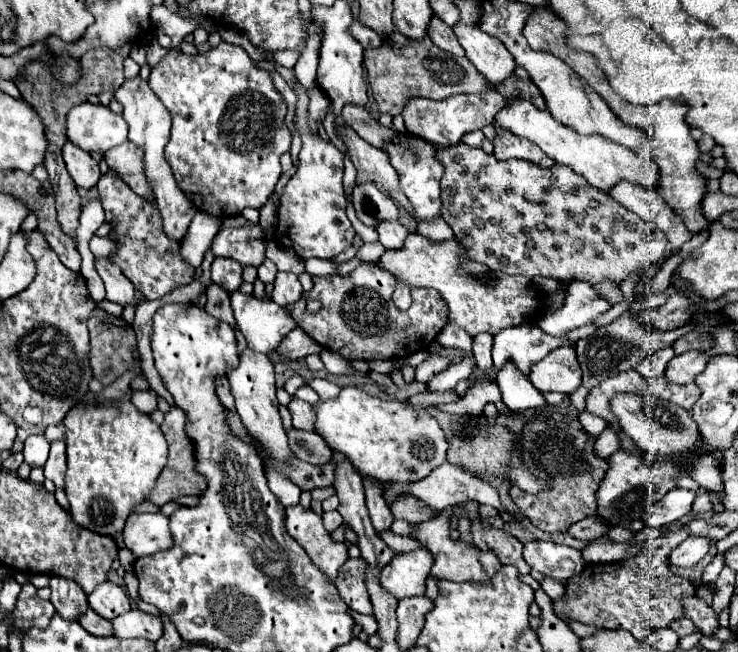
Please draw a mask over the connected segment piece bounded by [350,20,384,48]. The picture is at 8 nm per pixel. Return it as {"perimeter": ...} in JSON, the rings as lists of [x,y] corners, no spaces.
{"perimeter":[[[354,20],[354,24],[350,26],[350,34],[354,34],[354,38],[358,38],[358,42],[364,46],[364,48],[378,48],[382,46],[382,36],[374,30],[370,30],[368,26],[360,24],[358,20]]]}

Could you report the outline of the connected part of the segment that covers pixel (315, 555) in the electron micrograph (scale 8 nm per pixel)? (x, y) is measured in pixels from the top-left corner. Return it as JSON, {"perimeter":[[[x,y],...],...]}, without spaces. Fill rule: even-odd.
{"perimeter":[[[290,506],[286,508],[286,530],[300,542],[312,562],[334,584],[338,568],[348,560],[348,552],[344,544],[330,540],[330,534],[320,522],[320,516],[302,506]]]}

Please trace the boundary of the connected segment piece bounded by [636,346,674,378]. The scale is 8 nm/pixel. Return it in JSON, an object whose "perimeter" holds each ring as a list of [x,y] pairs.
{"perimeter":[[[666,348],[666,350],[658,350],[654,352],[652,356],[644,358],[642,362],[638,362],[636,370],[644,376],[644,378],[660,378],[664,376],[664,370],[666,370],[666,364],[674,358],[674,348]]]}

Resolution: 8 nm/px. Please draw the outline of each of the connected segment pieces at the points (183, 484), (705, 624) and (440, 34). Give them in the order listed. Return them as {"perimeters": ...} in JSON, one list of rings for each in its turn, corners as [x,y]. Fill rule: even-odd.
{"perimeters":[[[[172,406],[170,412],[164,414],[164,422],[160,424],[162,432],[166,436],[170,454],[168,454],[168,464],[156,482],[154,494],[150,496],[150,502],[158,504],[158,506],[164,506],[166,502],[172,502],[178,496],[200,496],[208,486],[206,478],[196,470],[196,450],[194,450],[192,438],[186,434],[186,424],[188,424],[188,418],[186,418],[184,410],[178,406]]],[[[698,596],[686,598],[684,610],[686,610],[686,616],[694,622],[694,626],[698,626],[698,630],[704,636],[714,636],[714,632],[720,628],[718,614],[708,604],[704,604],[704,600],[700,600]]],[[[434,14],[432,20],[430,20],[428,36],[430,36],[430,40],[432,40],[438,48],[442,48],[442,50],[446,50],[446,52],[450,52],[450,54],[454,54],[454,56],[464,56],[464,50],[462,50],[458,38],[456,38],[452,26],[448,26],[448,24],[446,24],[440,16],[436,16],[436,14]]]]}

